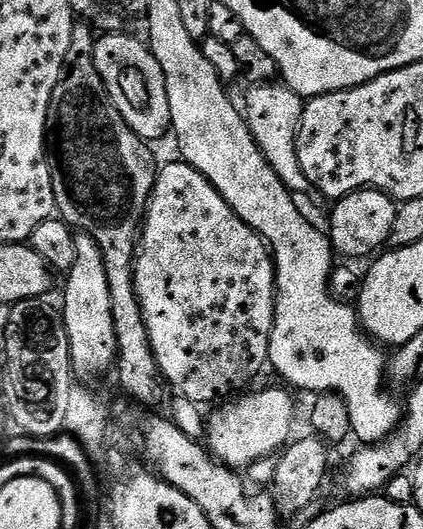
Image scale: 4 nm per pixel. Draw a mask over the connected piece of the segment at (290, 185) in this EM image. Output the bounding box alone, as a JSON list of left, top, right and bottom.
[245,83,312,195]

